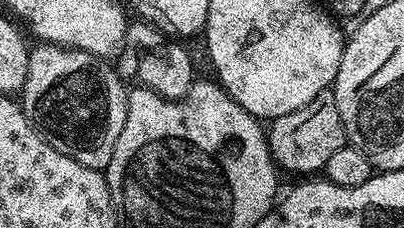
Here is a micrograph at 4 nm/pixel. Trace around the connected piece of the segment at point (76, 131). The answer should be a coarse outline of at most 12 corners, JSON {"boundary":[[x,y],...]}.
{"boundary":[[36,43],[24,114],[53,150],[100,170],[128,89],[106,59]]}

